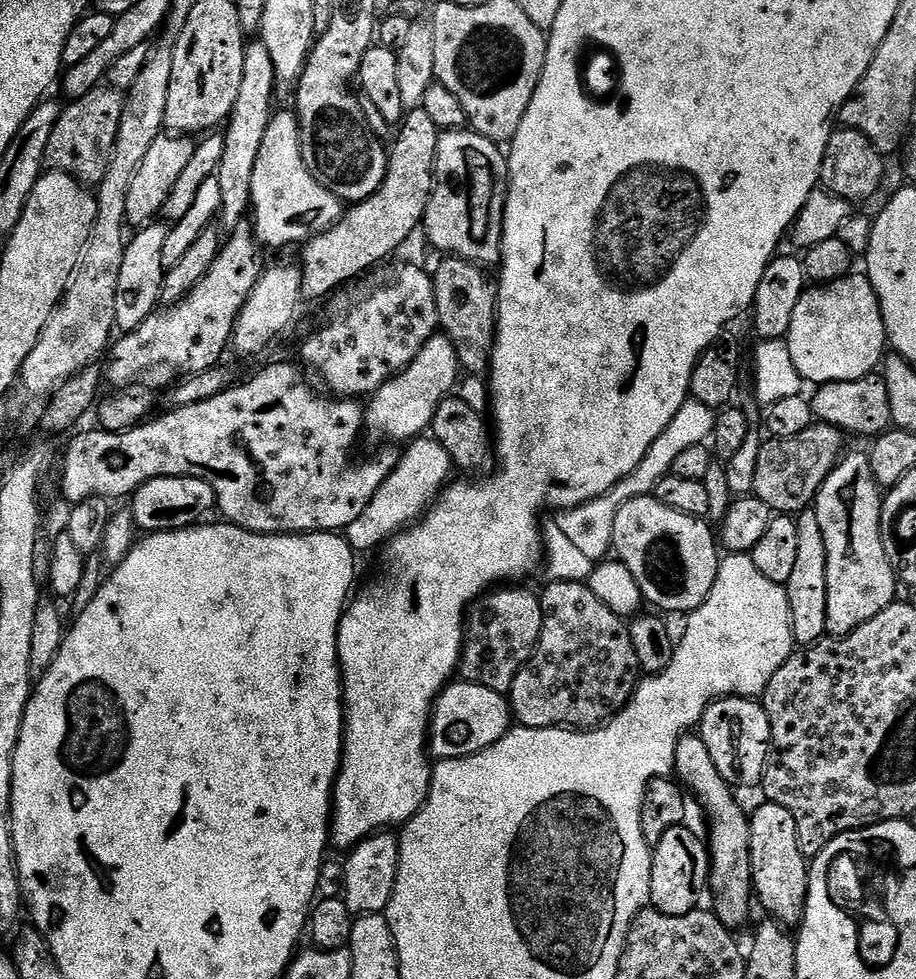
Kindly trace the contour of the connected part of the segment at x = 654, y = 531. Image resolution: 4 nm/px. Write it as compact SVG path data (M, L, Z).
M652 494L635 497L621 506L614 520L612 547L620 563L625 564L630 574L634 574L634 582L638 582L641 597L647 603L649 600L654 607L661 608L656 609L661 613L691 614L695 608L702 606L714 586L714 578L718 578L722 559L717 533L707 519L682 514L682 510L674 510L670 506L662 506L662 502L658 502Z

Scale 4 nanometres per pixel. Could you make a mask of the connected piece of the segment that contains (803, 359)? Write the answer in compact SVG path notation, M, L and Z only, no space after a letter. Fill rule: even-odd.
M856 275L809 287L798 298L786 343L798 374L809 385L850 382L871 376L885 359L886 337L880 303L867 275Z

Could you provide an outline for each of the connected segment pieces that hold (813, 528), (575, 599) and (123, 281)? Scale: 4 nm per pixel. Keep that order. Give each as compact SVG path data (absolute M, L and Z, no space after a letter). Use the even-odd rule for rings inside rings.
M805 510L795 517L798 526L798 555L794 571L786 585L792 638L797 645L817 644L826 636L826 538L822 538L822 526L818 526L818 514Z
M553 580L545 592L539 593L544 611L542 634L532 657L520 667L507 693L515 723L522 728L599 728L612 719L628 700L642 679L638 654L634 654L631 627L625 617L614 614L606 602L601 602L587 583L578 580Z
M153 222L141 227L137 231L140 233L127 241L122 258L122 274L118 274L118 298L114 298L116 328L121 333L134 331L142 326L142 322L146 322L150 313L157 311L166 271L162 266L162 242L166 242L168 230L167 223Z

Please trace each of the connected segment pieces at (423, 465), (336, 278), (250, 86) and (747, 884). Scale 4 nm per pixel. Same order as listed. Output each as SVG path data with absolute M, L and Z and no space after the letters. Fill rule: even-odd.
M417 438L400 452L400 460L394 471L378 486L370 506L358 514L358 518L346 529L346 539L352 551L357 554L379 549L398 532L417 523L428 511L430 505L439 497L442 489L449 483L448 475L454 472L450 454L438 441L431 438Z
M422 106L405 111L403 121L390 144L388 173L384 185L370 198L353 203L349 207L352 209L349 212L347 209L332 227L303 245L301 252L304 253L300 256L298 267L304 287L303 295L307 299L309 296L312 300L320 300L323 296L330 295L335 288L350 283L355 276L370 271L375 264L380 264L387 256L394 255L411 238L412 231L415 228L417 231L423 225L424 215L432 197L432 187L436 184L436 147L441 131L441 128L434 126L430 114L426 114Z
M260 42L249 43L244 50L242 90L238 90L238 102L234 102L234 110L228 115L226 127L222 132L224 138L222 162L215 175L218 178L218 186L222 186L222 206L218 217L218 228L221 233L227 234L234 231L249 215L252 206L250 178L254 174L258 146L262 146L266 126L274 115L272 102L274 103L275 90L275 68L270 60L269 51Z
M699 734L681 735L676 747L674 772L679 783L691 795L693 792L700 799L700 804L712 823L712 833L706 836L706 843L710 849L710 888L711 891L716 891L714 911L729 930L736 930L739 924L747 922L752 904L754 908L749 813L743 812L739 802L732 797L732 785L724 781L722 774L718 774L718 766L714 766L714 758L710 758L710 750L706 750L706 742L702 742Z

